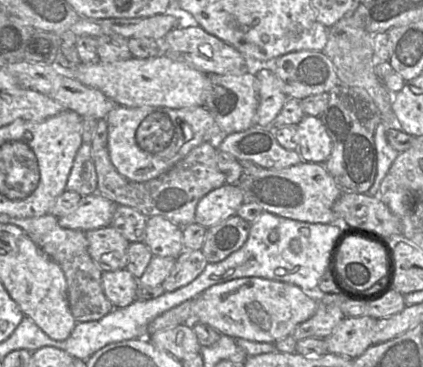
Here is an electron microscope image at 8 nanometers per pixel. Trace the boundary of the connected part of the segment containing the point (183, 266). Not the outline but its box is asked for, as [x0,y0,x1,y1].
[161,250,208,292]

